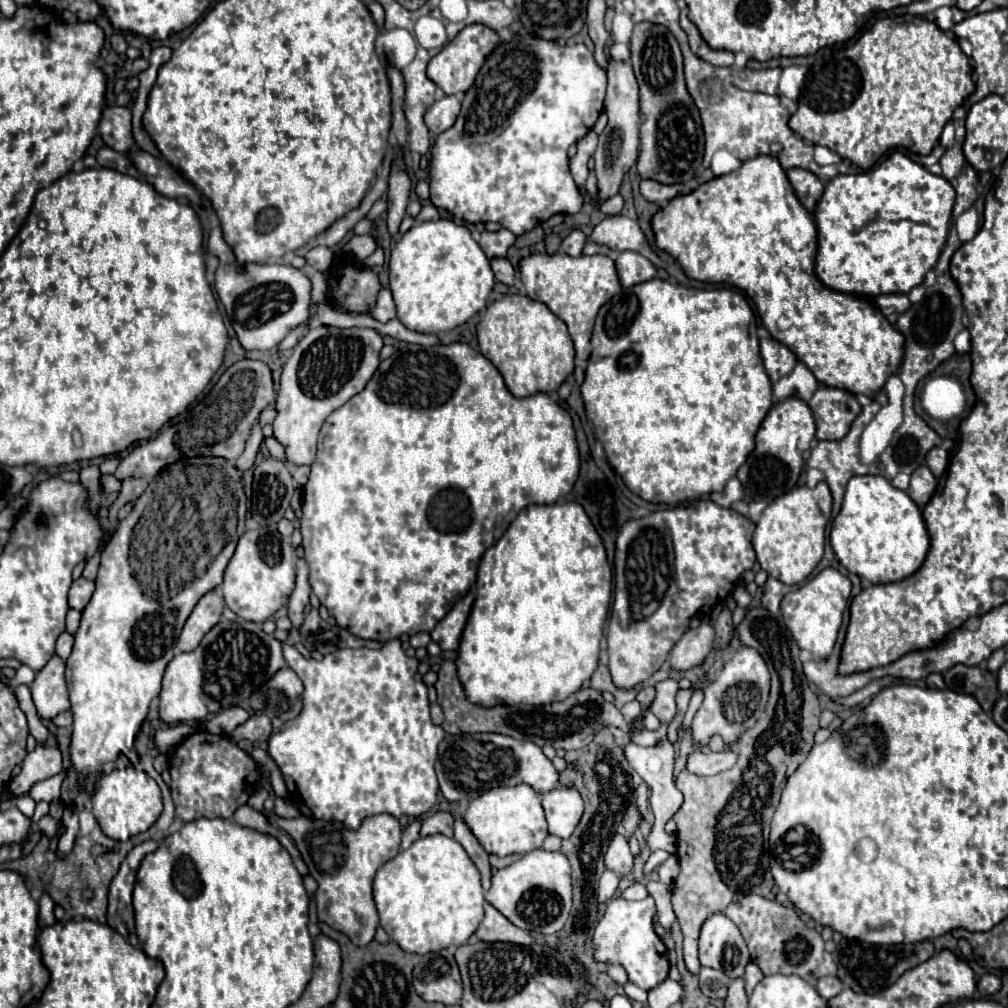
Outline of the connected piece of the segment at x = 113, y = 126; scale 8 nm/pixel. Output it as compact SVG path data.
M109 106L103 110L99 122L99 134L103 142L117 150L127 152L133 148L133 134L131 134L131 110L125 106Z

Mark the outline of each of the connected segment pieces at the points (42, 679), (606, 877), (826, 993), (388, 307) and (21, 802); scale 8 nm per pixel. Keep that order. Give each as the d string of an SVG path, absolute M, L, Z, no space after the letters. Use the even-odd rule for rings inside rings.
M53 656L35 676L31 684L33 702L43 720L53 720L57 714L69 710L71 702L67 696L65 682L65 662Z
M605 870L605 872L603 872L603 876L601 876L601 880L599 880L597 900L599 900L599 902L607 902L607 900L611 900L611 898L615 896L615 892L617 892L619 880L621 880L621 878L619 878L615 872Z
M823 976L817 982L817 992L825 1000L831 1000L831 996L837 996L841 990L843 990L843 984L839 982L837 976Z
M383 288L377 296L377 306L373 308L371 316L379 322L389 322L397 316L397 310L395 310L395 302L393 302L393 296L391 296L391 290Z
M22 796L21 798L17 798L15 800L15 804L26 816L33 816L36 802L30 796Z

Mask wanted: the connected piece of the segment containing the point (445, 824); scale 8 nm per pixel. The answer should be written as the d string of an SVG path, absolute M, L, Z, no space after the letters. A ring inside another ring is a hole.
M437 812L429 818L423 820L421 824L421 836L431 836L431 834L445 834L445 836L453 836L453 816L449 812Z

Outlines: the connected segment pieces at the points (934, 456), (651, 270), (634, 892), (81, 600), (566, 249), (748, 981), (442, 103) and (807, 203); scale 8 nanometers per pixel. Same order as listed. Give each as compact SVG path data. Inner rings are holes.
M933 448L933 450L927 454L927 466L929 466L929 470L931 470L937 478L945 472L947 464L949 464L949 454L947 454L947 450L943 450L943 448Z
M621 252L615 260L615 266L623 288L631 288L655 278L655 266L637 252Z
M635 882L635 884L627 886L621 896L627 898L627 900L643 900L643 898L647 898L647 890L645 890L643 884L637 884L637 882Z
M77 578L69 590L69 606L75 608L75 610L83 610L91 596L95 592L95 582L93 580L87 580L87 578Z
M573 230L565 240L563 240L563 244L561 244L561 252L563 254L567 254L567 256L579 256L581 254L581 250L583 250L583 246L585 246L585 234L581 232L581 230Z
M749 962L749 964L747 964L747 972L745 972L745 992L751 994L753 988L755 988L761 980L763 980L761 970L759 970L753 962Z
M445 96L435 104L431 104L431 108L425 114L425 124L433 134L441 134L455 124L459 110L461 110L461 102L455 96Z
M791 168L787 172L787 178L799 198L799 202L809 210L813 212L821 194L823 194L823 184L821 180L813 174L813 172L807 172L807 170L801 170L801 168Z

